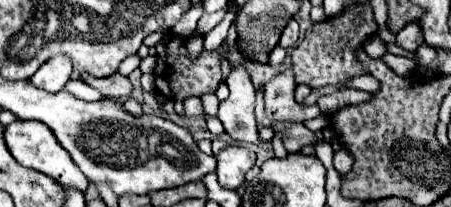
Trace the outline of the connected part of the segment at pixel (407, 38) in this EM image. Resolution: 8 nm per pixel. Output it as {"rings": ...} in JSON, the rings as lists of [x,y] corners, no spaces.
{"rings":[[[410,22],[408,26],[404,26],[398,34],[396,34],[396,46],[408,50],[408,52],[414,52],[420,44],[424,42],[422,38],[422,32],[418,28],[418,22]]]}

